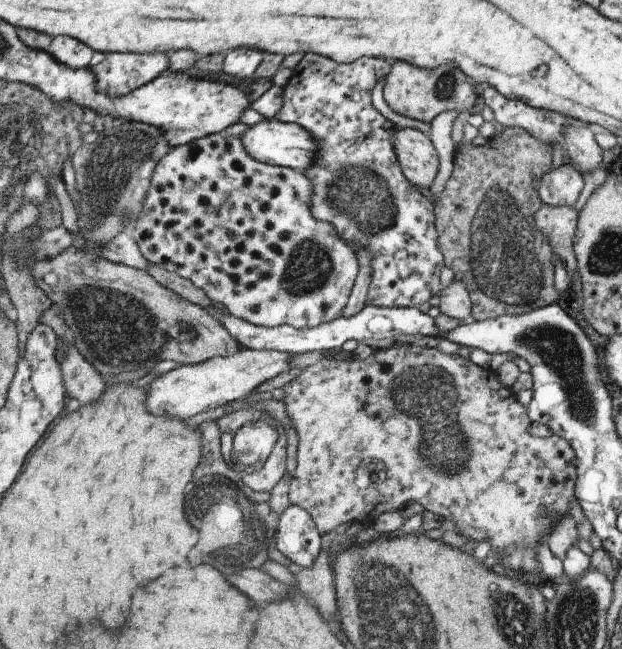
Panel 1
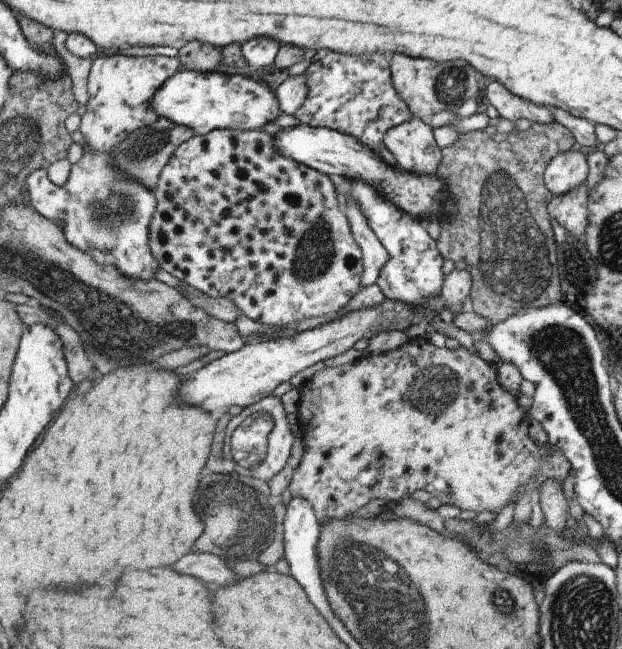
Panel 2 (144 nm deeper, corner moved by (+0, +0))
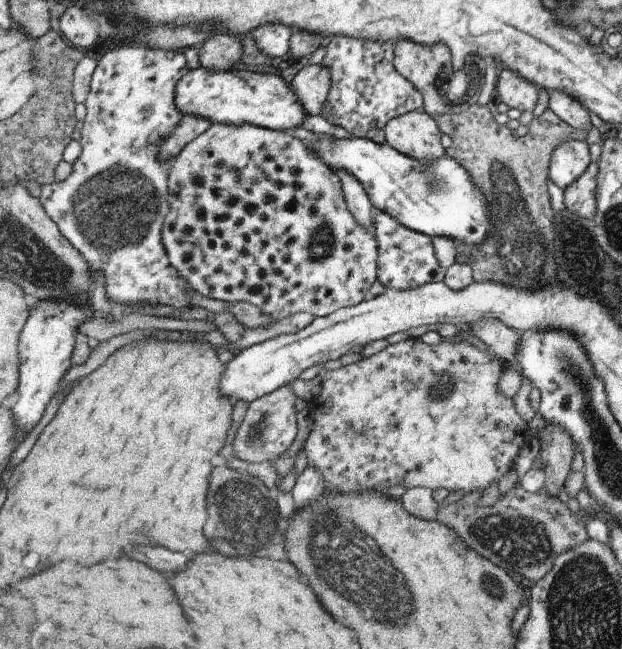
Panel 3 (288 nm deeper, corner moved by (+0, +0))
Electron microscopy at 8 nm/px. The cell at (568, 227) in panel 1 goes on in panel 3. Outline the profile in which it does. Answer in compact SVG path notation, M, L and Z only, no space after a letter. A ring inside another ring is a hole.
M591 162L587 170L569 186L565 188L565 210L571 210L573 214L593 220L597 212L597 200L595 200L595 190L597 190L597 172L599 164Z

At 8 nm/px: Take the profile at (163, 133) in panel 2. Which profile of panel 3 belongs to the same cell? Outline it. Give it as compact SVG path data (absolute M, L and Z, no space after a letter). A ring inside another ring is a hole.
M187 114L187 116L181 120L177 132L173 132L171 138L169 138L169 140L163 144L163 148L159 150L159 152L161 152L161 162L171 162L171 160L175 160L181 152L185 152L185 148L187 148L193 140L201 138L211 126L213 126L213 122L211 122L209 118L201 118L201 116L195 116L195 114Z

